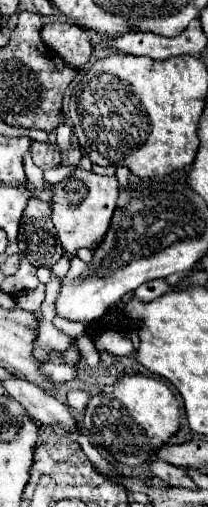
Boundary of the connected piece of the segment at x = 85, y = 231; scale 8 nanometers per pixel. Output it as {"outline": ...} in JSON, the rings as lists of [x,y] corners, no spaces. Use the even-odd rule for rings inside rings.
{"outline":[[[77,165],[71,177],[51,187],[51,191],[53,191],[53,197],[51,197],[53,217],[51,219],[59,233],[61,245],[69,253],[69,257],[73,257],[77,249],[81,247],[95,249],[99,239],[107,233],[111,215],[117,205],[117,197],[119,197],[117,177],[103,177],[103,175],[97,175],[95,171],[85,171],[83,167]]]}

